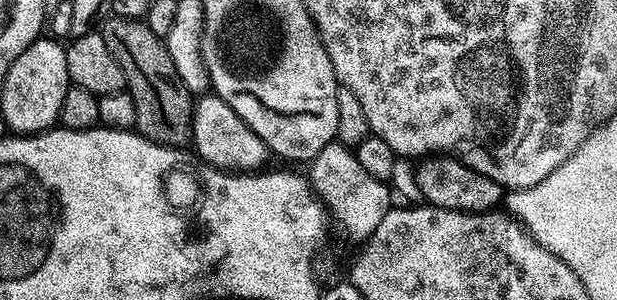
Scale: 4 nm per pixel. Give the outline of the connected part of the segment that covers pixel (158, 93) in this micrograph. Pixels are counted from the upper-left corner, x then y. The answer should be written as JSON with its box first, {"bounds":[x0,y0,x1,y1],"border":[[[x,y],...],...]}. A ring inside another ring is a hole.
{"bounds":[100,17,195,148],"border":[[[110,17],[101,24],[100,30],[104,37],[104,45],[108,45],[108,50],[112,53],[112,57],[116,57],[120,69],[124,69],[126,90],[129,91],[136,105],[137,134],[165,147],[185,148],[191,142],[194,130],[195,100],[191,92],[178,82],[178,74],[172,65],[172,57],[168,57],[168,49],[164,40],[156,37],[156,33],[152,33],[152,29],[148,29],[148,25],[142,19]]]}

